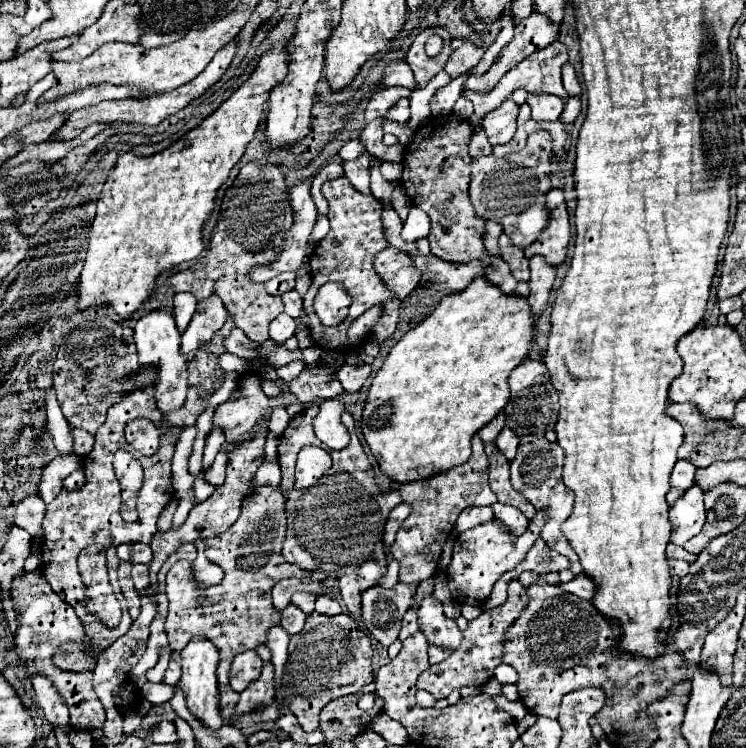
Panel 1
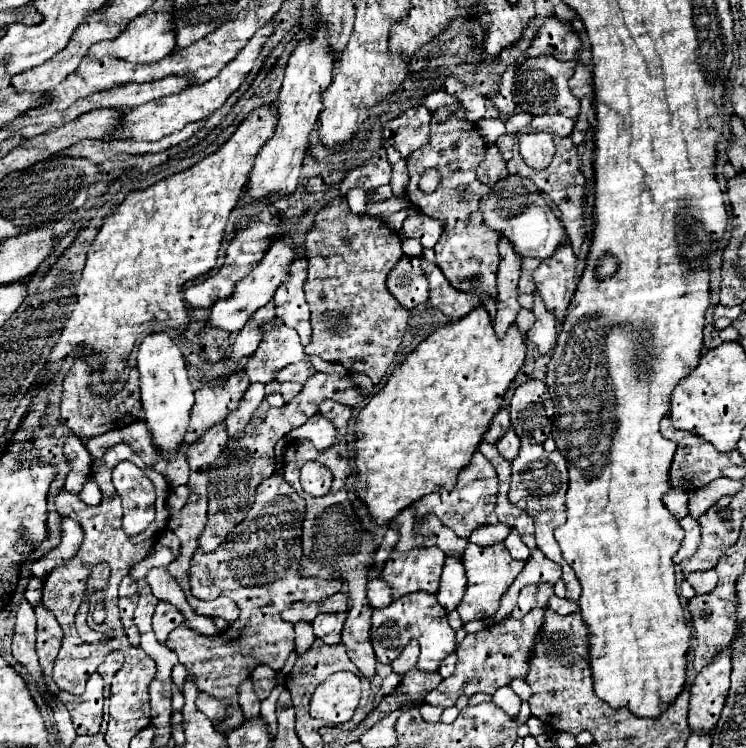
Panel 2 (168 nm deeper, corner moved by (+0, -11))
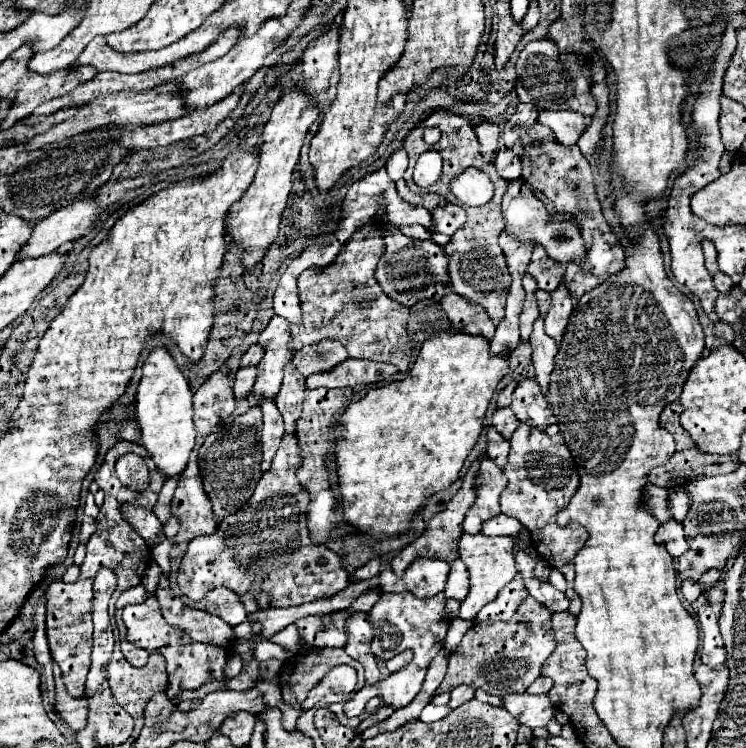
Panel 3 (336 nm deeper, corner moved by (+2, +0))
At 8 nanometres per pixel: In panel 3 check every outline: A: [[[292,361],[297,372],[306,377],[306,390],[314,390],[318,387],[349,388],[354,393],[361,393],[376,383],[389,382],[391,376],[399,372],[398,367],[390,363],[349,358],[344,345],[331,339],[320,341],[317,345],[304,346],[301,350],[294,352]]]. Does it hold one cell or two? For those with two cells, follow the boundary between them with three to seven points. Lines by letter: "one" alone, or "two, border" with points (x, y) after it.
A: two, border (348, 358), (326, 371), (312, 372), (306, 378)

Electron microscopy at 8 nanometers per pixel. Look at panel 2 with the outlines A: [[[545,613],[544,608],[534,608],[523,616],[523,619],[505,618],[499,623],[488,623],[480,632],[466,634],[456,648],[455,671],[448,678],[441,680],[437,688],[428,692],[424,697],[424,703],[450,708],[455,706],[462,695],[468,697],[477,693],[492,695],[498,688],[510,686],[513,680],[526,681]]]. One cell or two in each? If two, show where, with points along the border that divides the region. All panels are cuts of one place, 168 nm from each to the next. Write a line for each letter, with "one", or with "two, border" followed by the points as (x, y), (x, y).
A: one

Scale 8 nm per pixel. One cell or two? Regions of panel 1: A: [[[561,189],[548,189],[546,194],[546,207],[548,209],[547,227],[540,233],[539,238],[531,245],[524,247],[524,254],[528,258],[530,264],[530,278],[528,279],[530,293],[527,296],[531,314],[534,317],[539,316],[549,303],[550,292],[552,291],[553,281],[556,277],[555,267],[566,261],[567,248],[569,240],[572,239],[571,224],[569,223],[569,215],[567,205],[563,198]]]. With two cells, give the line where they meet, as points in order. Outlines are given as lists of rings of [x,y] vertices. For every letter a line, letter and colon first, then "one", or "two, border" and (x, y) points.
A: two, border (527, 257), (532, 254), (540, 254), (554, 268)

